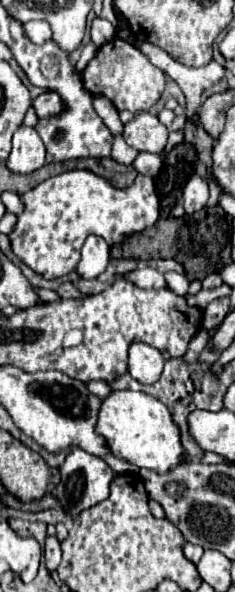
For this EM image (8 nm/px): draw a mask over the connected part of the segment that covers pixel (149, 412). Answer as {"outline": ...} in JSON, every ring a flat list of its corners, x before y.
{"outline":[[111,391,101,401,95,431,105,437,105,443,115,457,157,473,167,473,171,467,179,465,185,455,171,413,163,403,143,391]]}

